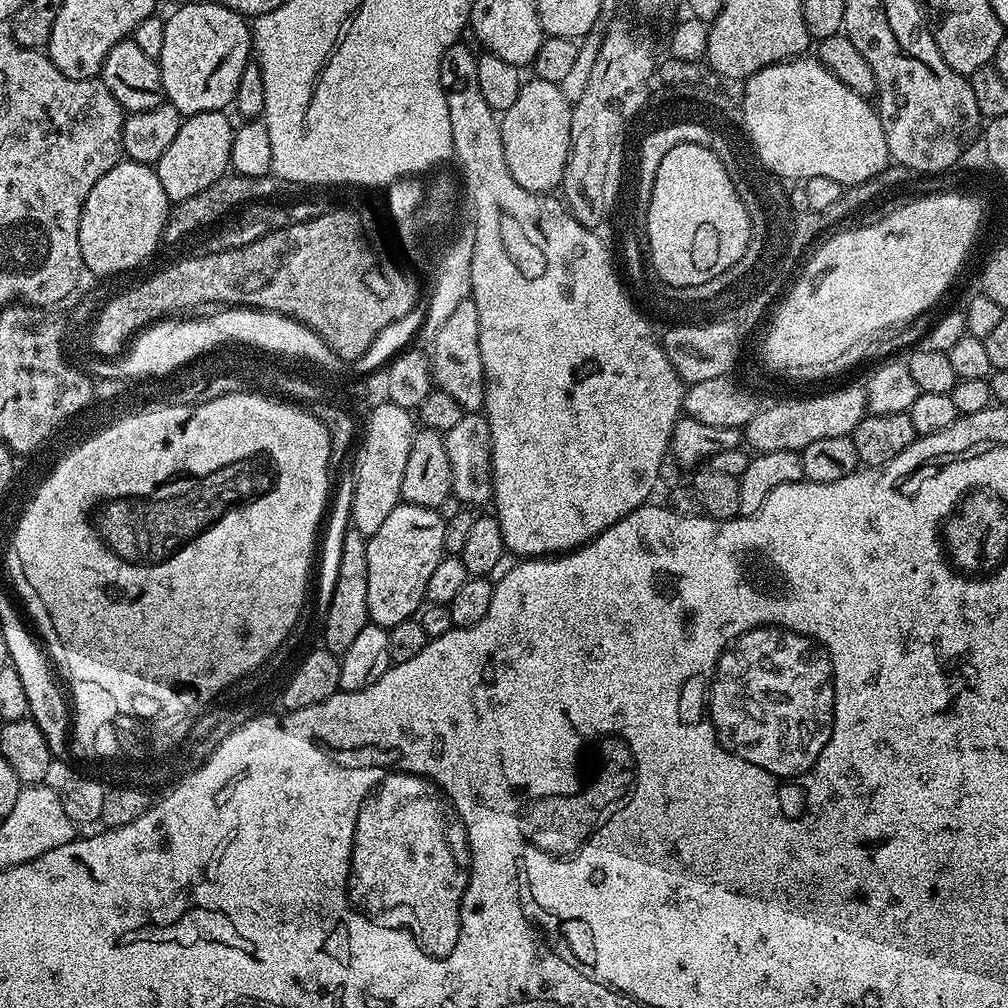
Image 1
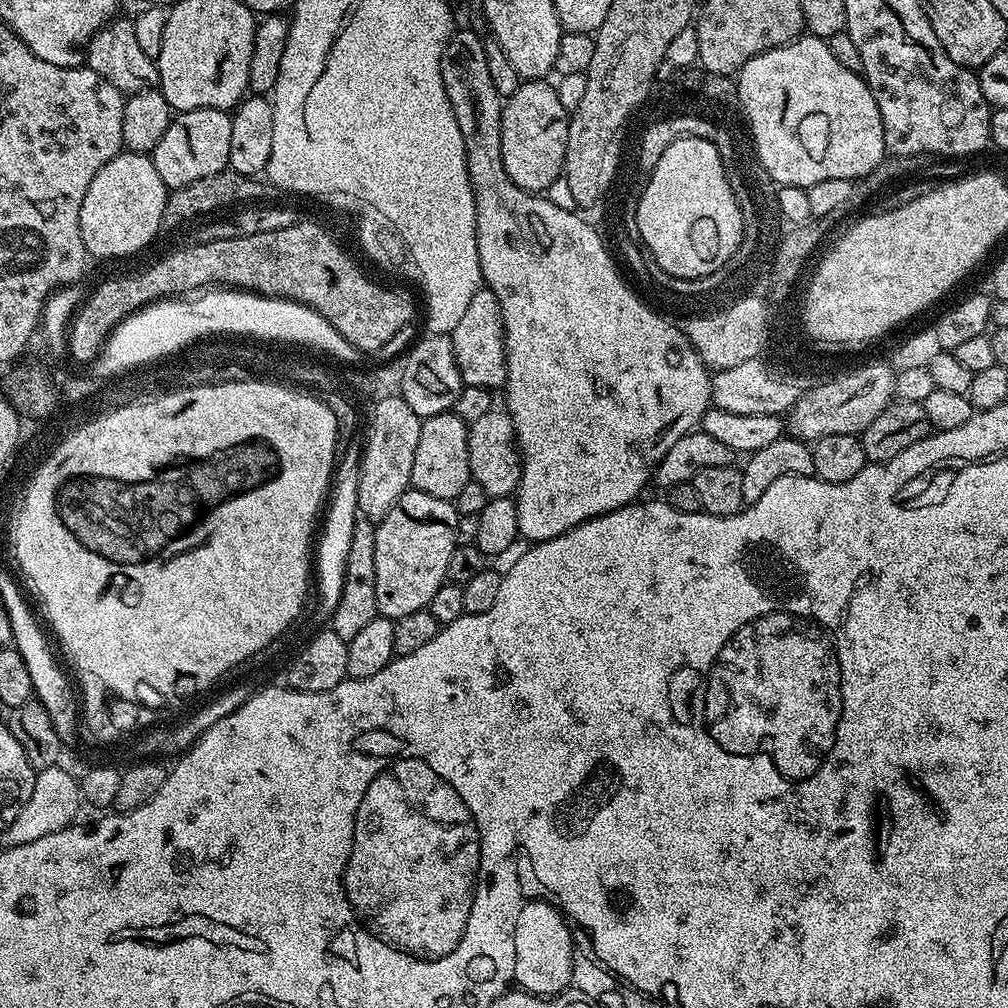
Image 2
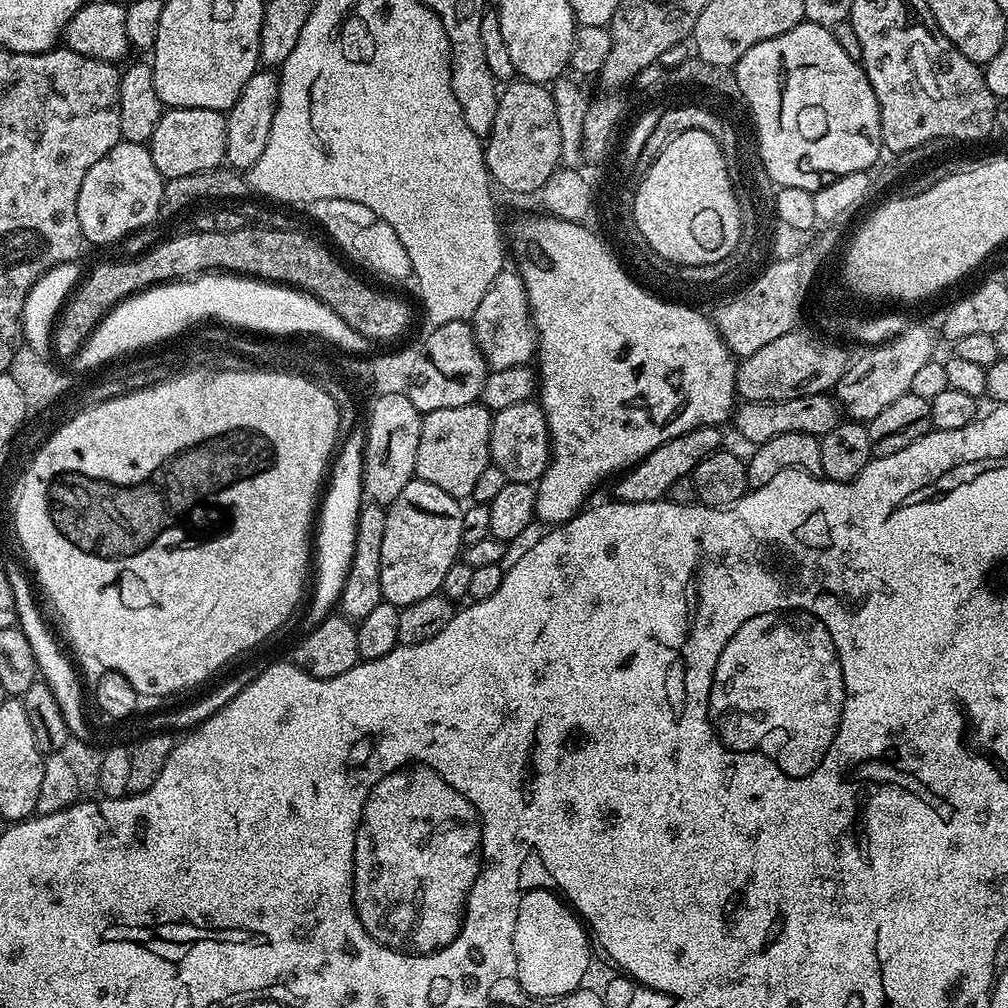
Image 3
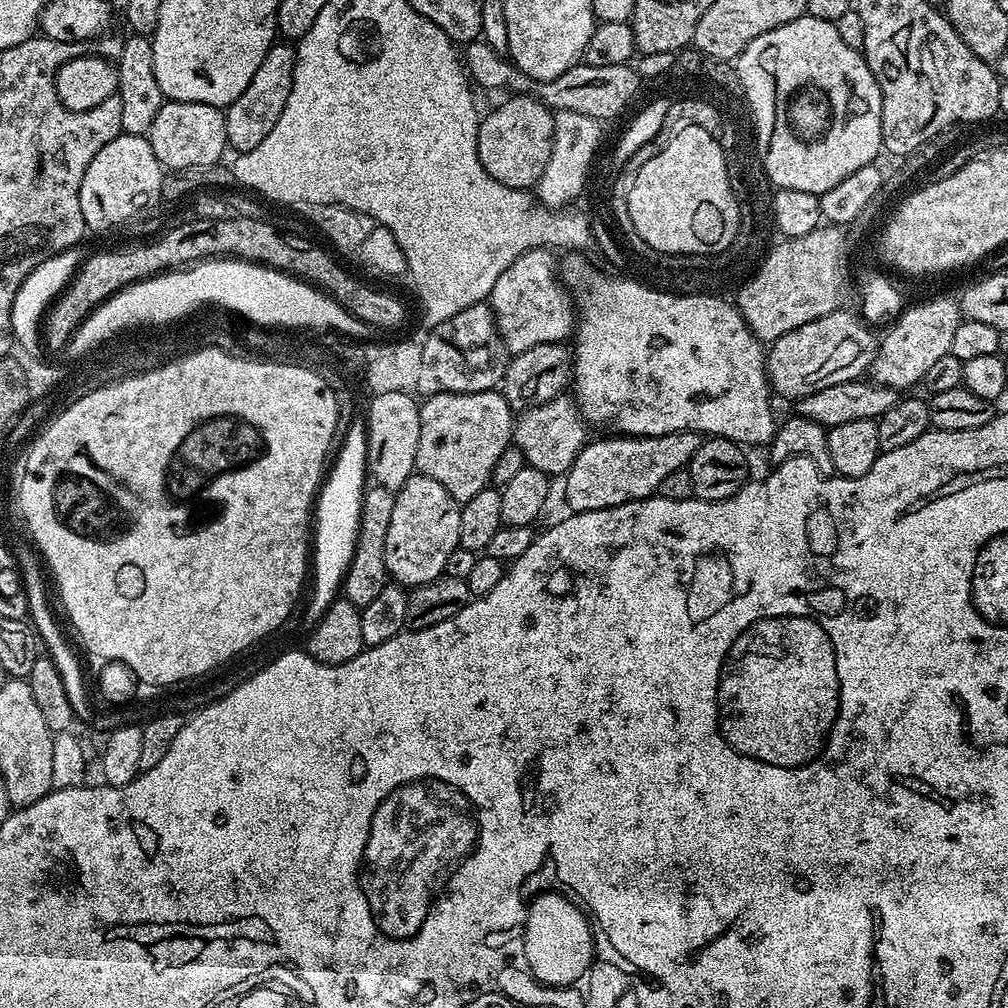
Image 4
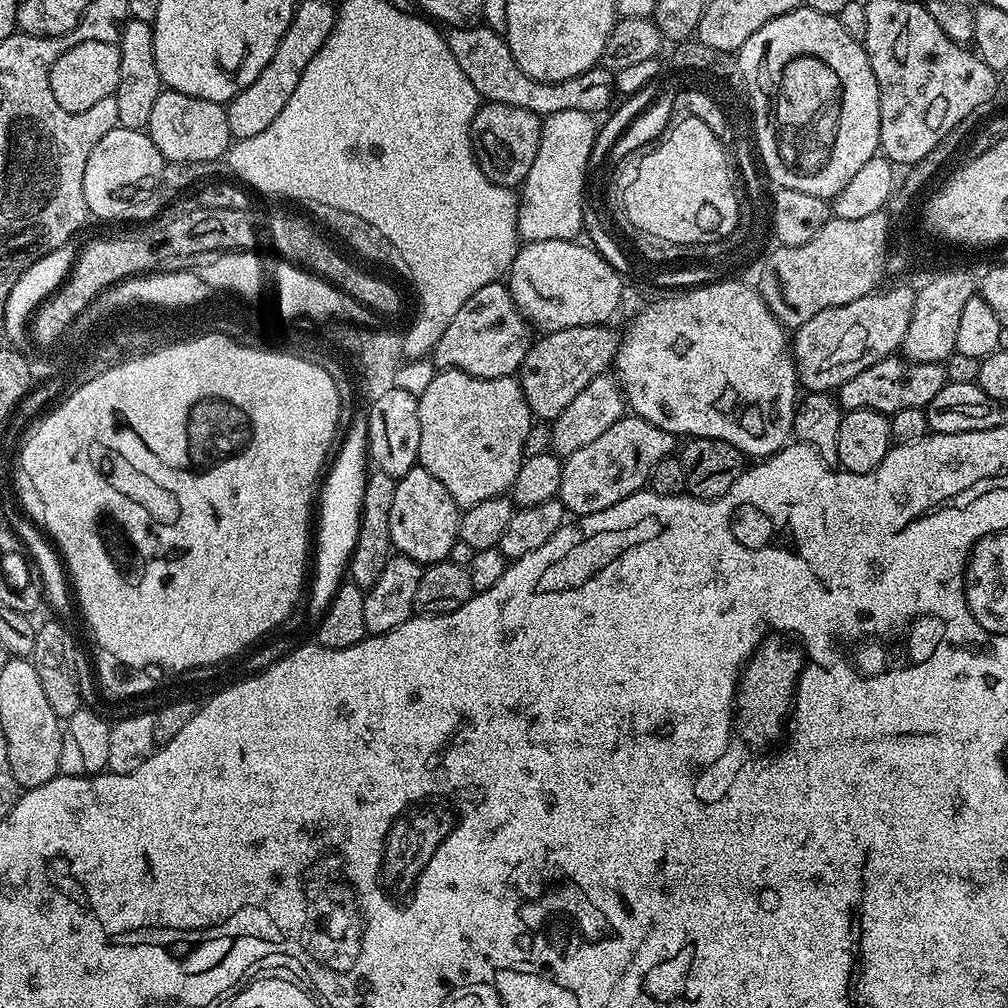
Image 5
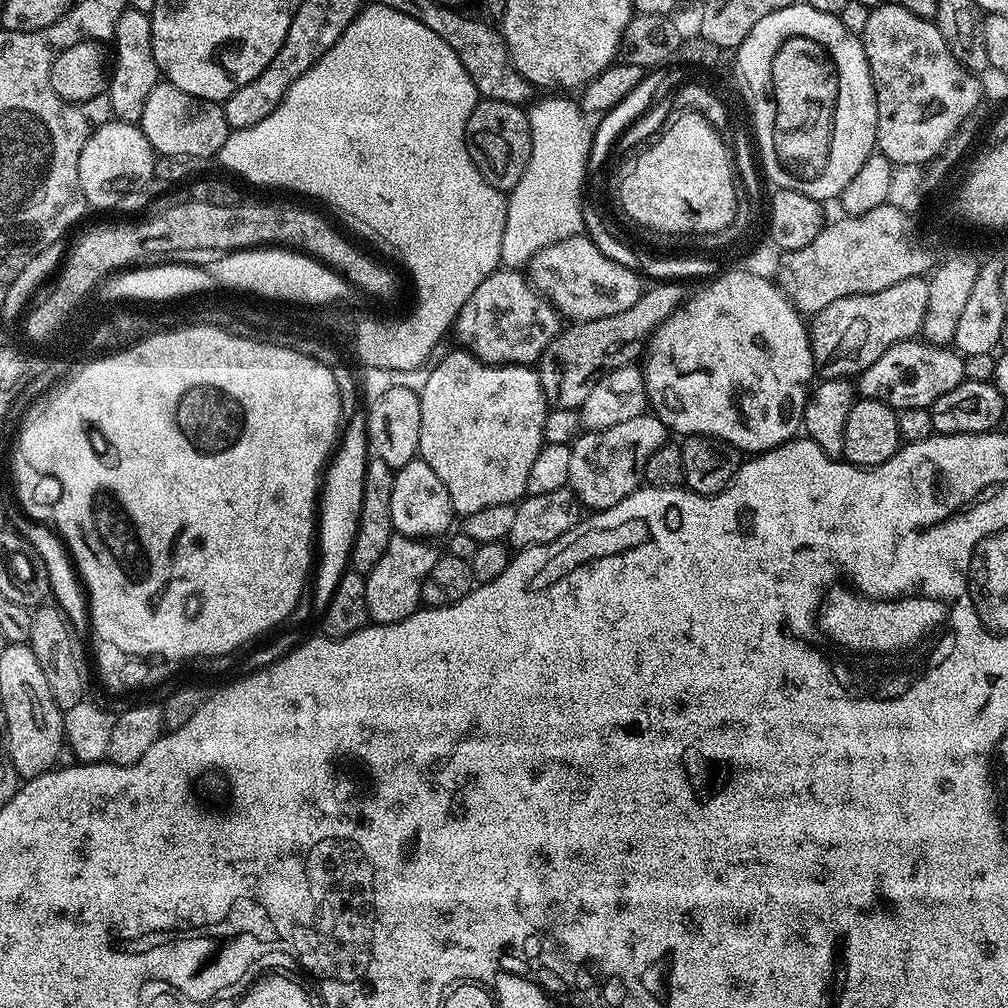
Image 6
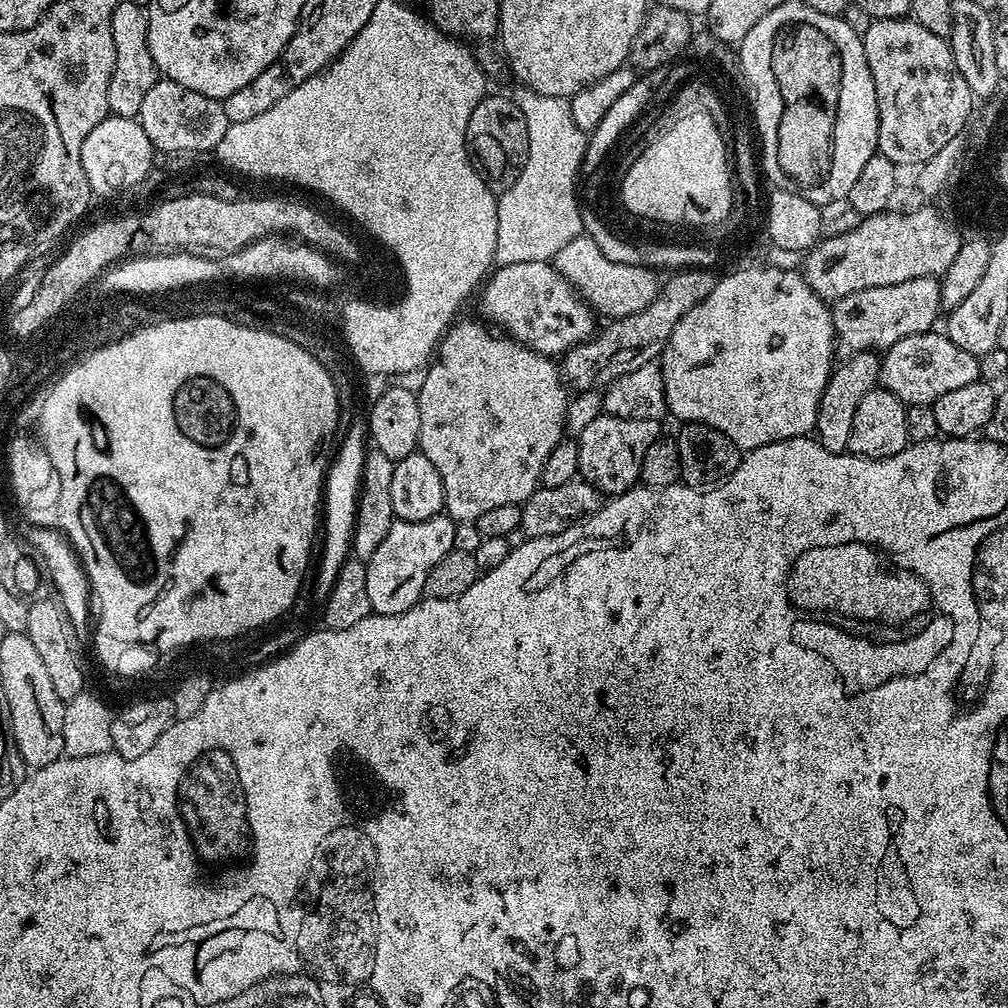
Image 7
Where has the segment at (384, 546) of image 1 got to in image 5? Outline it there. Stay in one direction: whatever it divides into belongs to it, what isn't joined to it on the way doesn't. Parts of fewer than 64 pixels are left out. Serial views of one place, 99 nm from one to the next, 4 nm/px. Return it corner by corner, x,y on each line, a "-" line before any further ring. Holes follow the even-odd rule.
422,467
412,468
399,477
394,490
394,502
390,506
390,538
397,553
421,566
437,564
448,559
450,546
458,538
461,509
450,498
446,486

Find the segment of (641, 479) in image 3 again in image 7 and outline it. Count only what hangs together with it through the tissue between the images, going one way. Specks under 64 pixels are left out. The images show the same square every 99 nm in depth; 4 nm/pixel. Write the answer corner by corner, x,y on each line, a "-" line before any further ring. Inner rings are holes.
601,414
594,418
594,422
578,437
579,479
594,485
600,493
609,497
620,496
628,489
637,487
642,458
648,447
662,435
660,427
659,420
639,420
637,416
620,420
617,416

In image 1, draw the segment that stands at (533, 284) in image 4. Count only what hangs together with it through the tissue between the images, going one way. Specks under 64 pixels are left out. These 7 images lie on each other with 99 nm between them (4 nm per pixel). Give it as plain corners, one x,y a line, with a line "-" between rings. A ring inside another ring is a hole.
469,298
459,304
431,340
430,359
435,387
454,398
465,413
480,412
484,406
484,367
478,350
478,306
474,301

